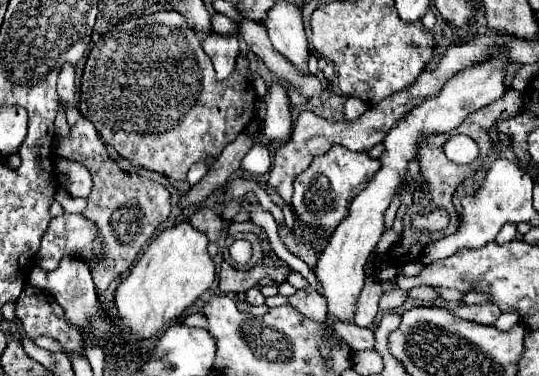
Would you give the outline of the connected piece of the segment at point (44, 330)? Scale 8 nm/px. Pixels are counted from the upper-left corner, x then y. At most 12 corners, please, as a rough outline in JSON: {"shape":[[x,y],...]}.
{"shape":[[25,286],[17,318],[31,340],[51,336],[71,354],[79,330],[45,292]]}

